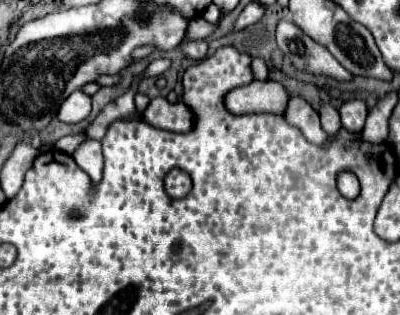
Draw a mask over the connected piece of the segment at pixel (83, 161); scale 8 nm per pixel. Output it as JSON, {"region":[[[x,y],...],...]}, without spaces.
{"region":[[[87,137],[75,151],[73,151],[75,163],[91,177],[91,181],[97,185],[101,181],[103,171],[103,155],[101,155],[101,143]]]}

